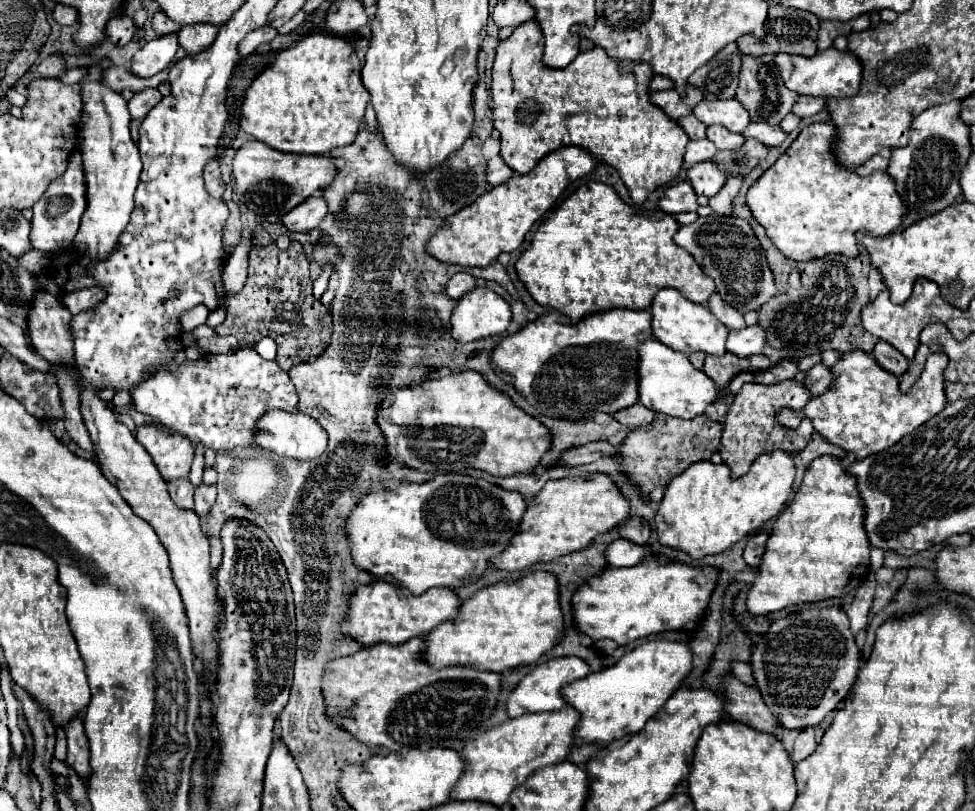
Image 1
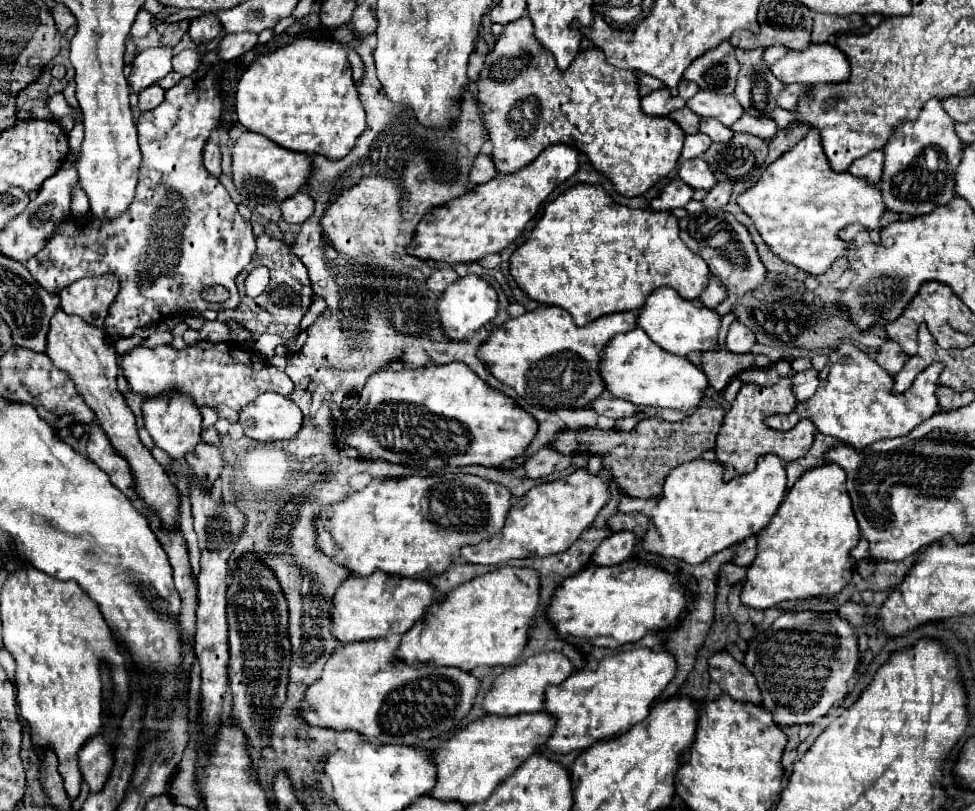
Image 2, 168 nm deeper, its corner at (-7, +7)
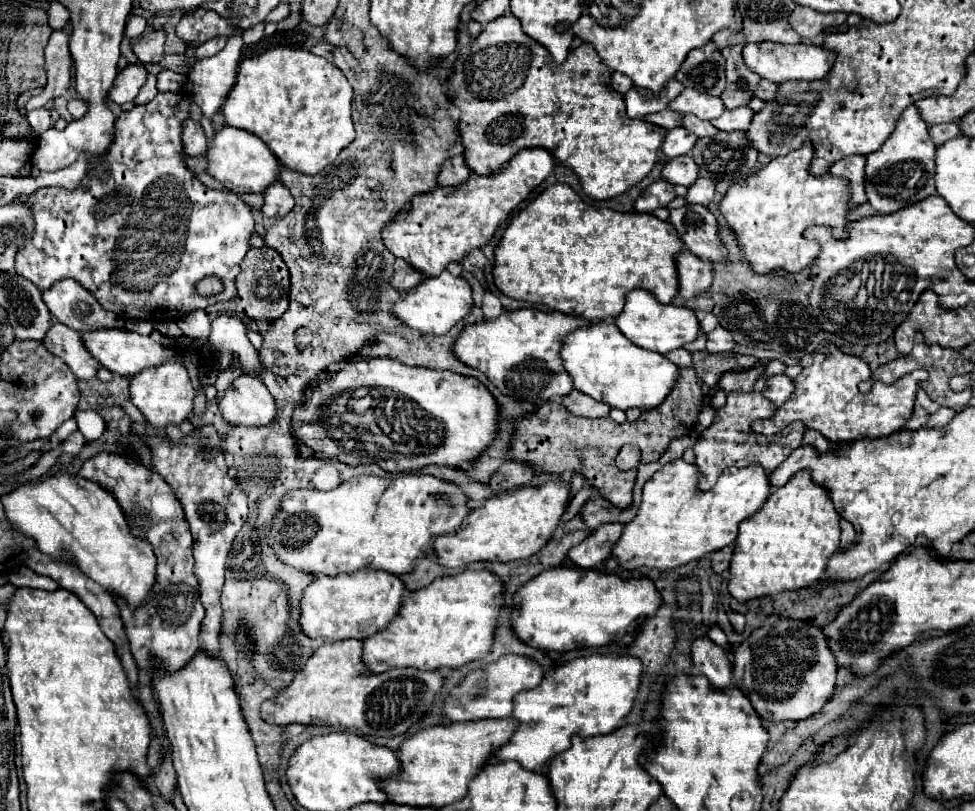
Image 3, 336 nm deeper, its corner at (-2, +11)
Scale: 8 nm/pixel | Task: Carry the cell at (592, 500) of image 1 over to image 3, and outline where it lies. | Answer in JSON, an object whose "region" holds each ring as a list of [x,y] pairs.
{"region":[[[556,480],[542,486],[522,486],[514,492],[502,492],[474,508],[460,524],[458,532],[434,540],[438,564],[444,568],[464,568],[472,562],[512,562],[536,554],[558,528],[568,508],[570,486]]]}

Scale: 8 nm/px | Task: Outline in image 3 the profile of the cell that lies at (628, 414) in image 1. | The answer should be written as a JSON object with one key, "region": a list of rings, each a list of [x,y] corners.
{"region":[[[572,390],[568,396],[562,398],[562,406],[574,416],[584,416],[584,418],[606,418],[610,412],[606,404],[600,404],[592,400],[590,396],[576,390]]]}

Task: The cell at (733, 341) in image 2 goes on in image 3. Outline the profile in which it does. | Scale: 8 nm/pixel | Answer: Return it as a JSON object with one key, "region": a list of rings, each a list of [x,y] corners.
{"region":[[[716,326],[708,336],[706,336],[706,352],[708,354],[718,354],[718,352],[732,352],[734,340],[732,334],[720,326]]]}

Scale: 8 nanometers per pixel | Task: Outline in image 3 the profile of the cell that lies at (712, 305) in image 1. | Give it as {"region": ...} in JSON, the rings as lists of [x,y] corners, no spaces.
{"region":[[[682,248],[676,254],[676,270],[678,270],[678,294],[684,300],[700,296],[712,286],[712,264],[698,260],[692,252]]]}

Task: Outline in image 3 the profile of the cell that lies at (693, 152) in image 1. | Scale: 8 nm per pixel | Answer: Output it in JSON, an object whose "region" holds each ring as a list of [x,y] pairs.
{"region":[[[672,128],[666,132],[666,138],[664,138],[660,150],[668,158],[676,158],[676,156],[690,154],[694,144],[696,144],[696,136],[692,132],[686,132],[684,128]]]}

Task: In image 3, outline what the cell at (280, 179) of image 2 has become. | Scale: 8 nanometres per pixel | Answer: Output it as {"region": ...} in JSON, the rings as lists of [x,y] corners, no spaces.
{"region":[[[224,126],[214,134],[214,138],[208,142],[206,158],[206,172],[214,176],[224,188],[232,190],[240,197],[247,193],[262,193],[264,188],[276,182],[276,174],[280,170],[278,160],[258,136],[232,126]]]}

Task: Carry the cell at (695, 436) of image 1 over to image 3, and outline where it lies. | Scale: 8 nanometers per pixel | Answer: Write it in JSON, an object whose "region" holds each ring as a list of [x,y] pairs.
{"region":[[[542,402],[536,404],[536,410],[522,416],[522,420],[514,420],[514,438],[510,442],[510,452],[514,462],[532,464],[536,472],[548,472],[548,474],[562,474],[566,470],[580,472],[586,476],[588,484],[600,492],[604,500],[614,504],[616,508],[626,508],[632,502],[632,486],[636,480],[636,468],[622,472],[616,466],[616,454],[618,450],[632,442],[638,444],[642,450],[642,462],[656,462],[668,448],[670,440],[680,436],[680,432],[646,432],[640,428],[640,424],[624,422],[616,424],[610,418],[580,418],[572,416],[562,408],[562,404],[556,402]]]}

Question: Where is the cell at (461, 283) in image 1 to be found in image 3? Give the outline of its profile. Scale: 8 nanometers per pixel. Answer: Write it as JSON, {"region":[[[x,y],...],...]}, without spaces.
{"region":[[[402,260],[394,262],[394,278],[390,278],[390,286],[392,288],[396,288],[398,292],[408,292],[420,280],[422,280],[422,274],[418,270],[410,268],[410,264],[406,264]]]}

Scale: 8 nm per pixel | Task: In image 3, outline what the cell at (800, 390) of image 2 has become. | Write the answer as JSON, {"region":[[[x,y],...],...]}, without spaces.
{"region":[[[778,374],[778,376],[772,376],[772,378],[766,380],[766,390],[764,390],[762,394],[766,394],[768,400],[770,400],[776,408],[780,408],[780,406],[790,398],[792,392],[794,392],[792,380],[790,380],[788,376],[784,376],[784,374]]]}

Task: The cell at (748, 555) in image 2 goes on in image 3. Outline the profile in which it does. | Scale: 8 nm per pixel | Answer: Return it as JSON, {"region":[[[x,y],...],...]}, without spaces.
{"region":[[[726,546],[726,548],[718,550],[718,552],[714,552],[714,554],[712,554],[712,570],[718,572],[718,574],[726,572],[728,566],[730,566],[732,552],[734,552],[734,546]]]}

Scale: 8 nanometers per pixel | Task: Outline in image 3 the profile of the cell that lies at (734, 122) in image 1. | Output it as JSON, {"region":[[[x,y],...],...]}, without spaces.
{"region":[[[684,88],[682,94],[668,104],[668,110],[674,110],[678,114],[694,114],[700,120],[712,120],[718,118],[726,108],[716,96],[698,92],[694,88]]]}

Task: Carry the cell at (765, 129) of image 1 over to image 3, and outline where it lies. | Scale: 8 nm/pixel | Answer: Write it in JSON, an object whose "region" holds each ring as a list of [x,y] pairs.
{"region":[[[738,106],[734,110],[726,110],[718,120],[712,120],[716,124],[718,130],[726,130],[726,132],[732,132],[732,130],[746,130],[750,126],[750,120],[752,120],[752,110],[748,106]]]}

